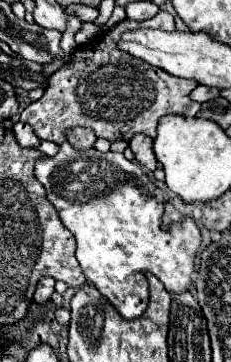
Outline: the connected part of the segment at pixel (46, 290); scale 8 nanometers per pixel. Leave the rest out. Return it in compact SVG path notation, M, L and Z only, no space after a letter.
M43 277L43 279L39 281L37 289L35 289L35 303L39 303L39 305L47 303L47 301L51 299L53 291L55 291L53 287L55 287L55 279L51 279L51 277Z

